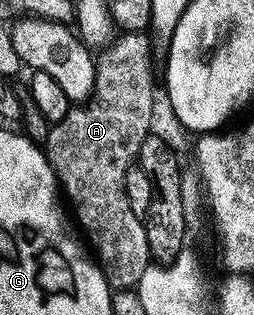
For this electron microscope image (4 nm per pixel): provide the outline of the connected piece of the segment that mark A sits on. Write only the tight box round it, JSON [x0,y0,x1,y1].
[46,34,156,293]

